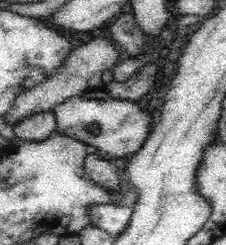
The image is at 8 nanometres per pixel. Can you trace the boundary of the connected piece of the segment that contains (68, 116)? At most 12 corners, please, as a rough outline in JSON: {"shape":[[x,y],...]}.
{"shape":[[102,87],[53,108],[55,131],[116,162],[151,132],[139,103]]}

